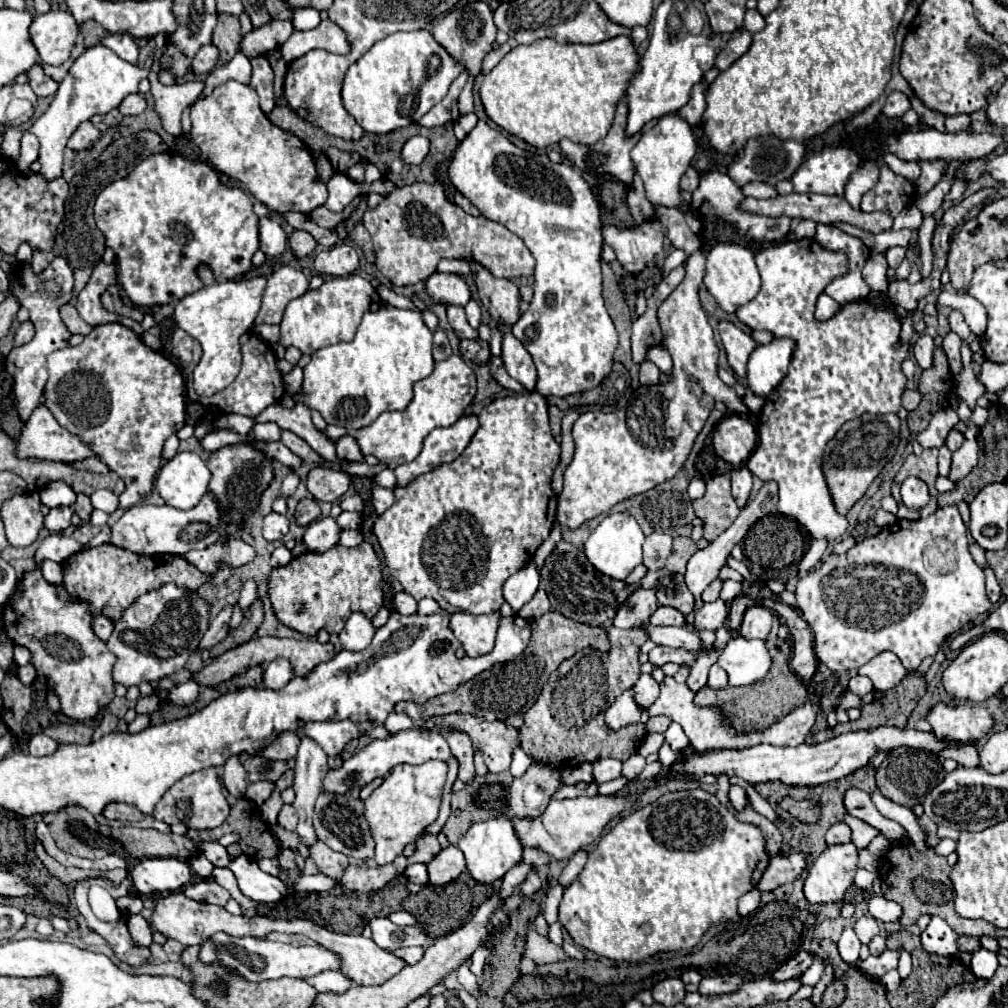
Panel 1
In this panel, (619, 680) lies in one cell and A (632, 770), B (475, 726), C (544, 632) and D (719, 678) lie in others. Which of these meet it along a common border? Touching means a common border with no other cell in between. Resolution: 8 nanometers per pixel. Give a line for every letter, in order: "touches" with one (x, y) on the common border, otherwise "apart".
A: touches (629, 756)
B: touches (518, 737)
C: touches (569, 658)
D: apart

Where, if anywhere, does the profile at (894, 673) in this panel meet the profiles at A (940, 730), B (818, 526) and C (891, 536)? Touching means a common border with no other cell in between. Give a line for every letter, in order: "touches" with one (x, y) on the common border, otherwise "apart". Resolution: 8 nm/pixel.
A: apart
B: apart
C: touches (892, 652)

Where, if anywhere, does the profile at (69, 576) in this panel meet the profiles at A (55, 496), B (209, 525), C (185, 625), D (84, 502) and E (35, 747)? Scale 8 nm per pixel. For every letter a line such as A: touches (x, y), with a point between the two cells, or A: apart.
A: apart
B: touches (143, 555)
C: touches (154, 590)
D: apart
E: apart

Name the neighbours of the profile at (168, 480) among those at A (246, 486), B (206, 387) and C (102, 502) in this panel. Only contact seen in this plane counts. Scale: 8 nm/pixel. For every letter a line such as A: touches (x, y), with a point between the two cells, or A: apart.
A: touches (210, 477)
B: apart
C: apart

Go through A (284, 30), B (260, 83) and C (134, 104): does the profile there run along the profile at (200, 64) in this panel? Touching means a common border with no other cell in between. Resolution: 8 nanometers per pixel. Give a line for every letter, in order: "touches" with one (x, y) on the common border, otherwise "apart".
A: apart
B: apart
C: apart

